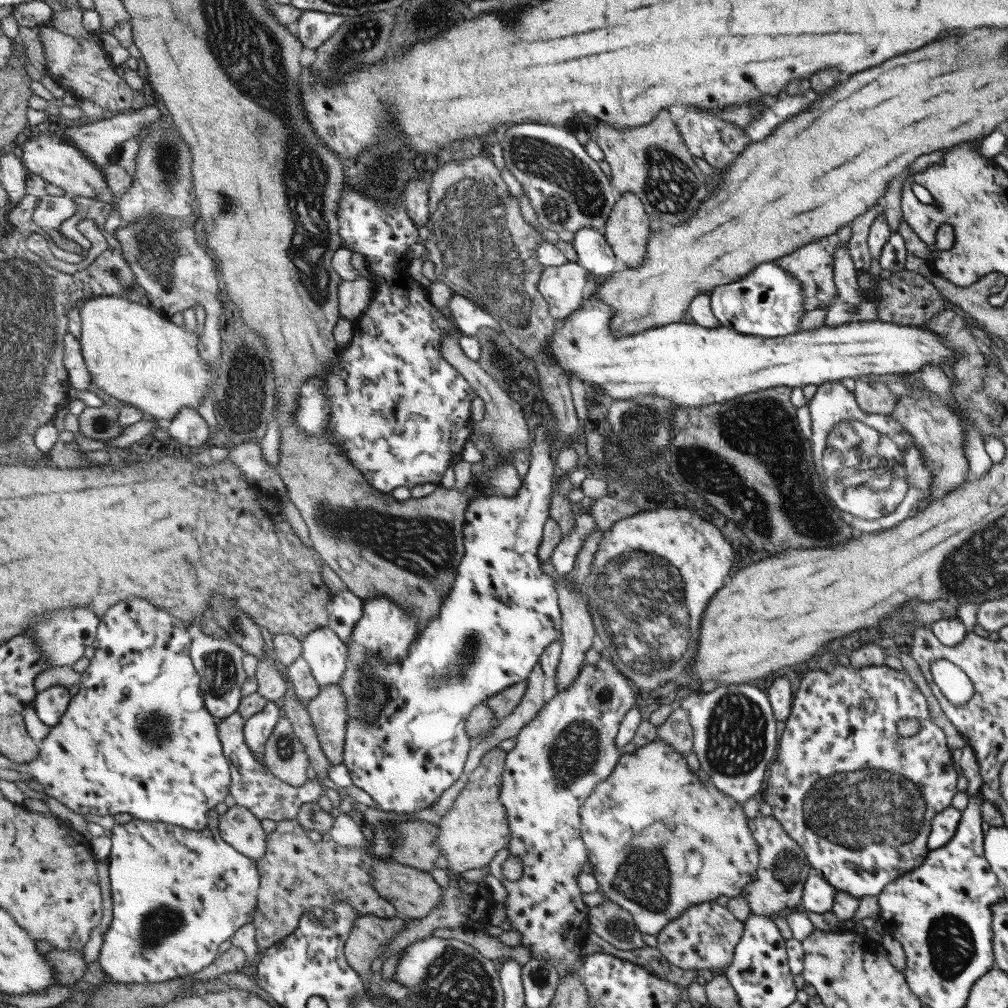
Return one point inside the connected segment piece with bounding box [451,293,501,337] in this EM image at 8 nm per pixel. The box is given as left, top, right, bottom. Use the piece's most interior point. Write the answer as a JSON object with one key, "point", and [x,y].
{"point":[469,317]}

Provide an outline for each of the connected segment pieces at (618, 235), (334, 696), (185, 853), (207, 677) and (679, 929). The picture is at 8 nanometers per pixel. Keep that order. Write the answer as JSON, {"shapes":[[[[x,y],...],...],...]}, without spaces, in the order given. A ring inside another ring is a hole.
{"shapes":[[[[625,193],[615,202],[605,226],[607,243],[613,248],[621,266],[637,268],[646,258],[649,224],[642,202],[635,193]]],[[[339,684],[321,687],[319,696],[309,703],[308,708],[325,754],[331,764],[341,766],[344,762],[347,724],[350,720],[343,690]]],[[[215,810],[209,812],[209,824],[203,830],[189,830],[182,826],[169,824],[167,822],[143,821],[133,818],[124,825],[115,824],[111,830],[113,844],[112,851],[108,858],[110,863],[110,879],[113,897],[113,920],[104,937],[104,944],[98,956],[101,968],[112,978],[115,983],[129,984],[145,984],[153,982],[173,981],[177,977],[186,977],[200,970],[207,969],[215,962],[219,956],[219,948],[223,942],[231,940],[233,934],[243,928],[245,924],[251,924],[255,920],[256,912],[259,908],[259,868],[257,862],[249,858],[246,854],[241,854],[231,843],[222,837],[220,830],[219,814]],[[217,878],[227,879],[228,886],[225,891],[221,891],[215,882]]],[[[201,633],[193,640],[191,647],[191,658],[194,666],[198,668],[201,675],[201,690],[206,702],[206,708],[221,724],[223,718],[235,714],[243,701],[243,686],[248,680],[248,675],[244,670],[244,658],[246,650],[237,643],[227,638],[217,638],[215,636]]],[[[713,901],[690,906],[679,917],[669,922],[656,936],[655,947],[667,962],[683,970],[710,970],[713,974],[723,973],[732,961],[732,954],[743,930],[743,923]]]]}

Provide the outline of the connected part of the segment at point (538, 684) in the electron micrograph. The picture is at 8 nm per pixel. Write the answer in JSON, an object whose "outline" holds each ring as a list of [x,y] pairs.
{"outline":[[[542,665],[535,666],[534,672],[528,679],[528,690],[515,710],[499,722],[489,736],[485,736],[479,743],[473,744],[463,773],[469,776],[480,764],[487,751],[497,748],[503,741],[517,738],[521,731],[533,723],[538,714],[545,708],[545,682],[547,676]]]}

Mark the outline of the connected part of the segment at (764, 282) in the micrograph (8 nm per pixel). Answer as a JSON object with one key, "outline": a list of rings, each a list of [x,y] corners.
{"outline":[[[777,263],[758,264],[735,282],[714,286],[709,294],[710,310],[720,326],[741,334],[775,338],[795,334],[799,321],[806,313],[802,284]]]}

